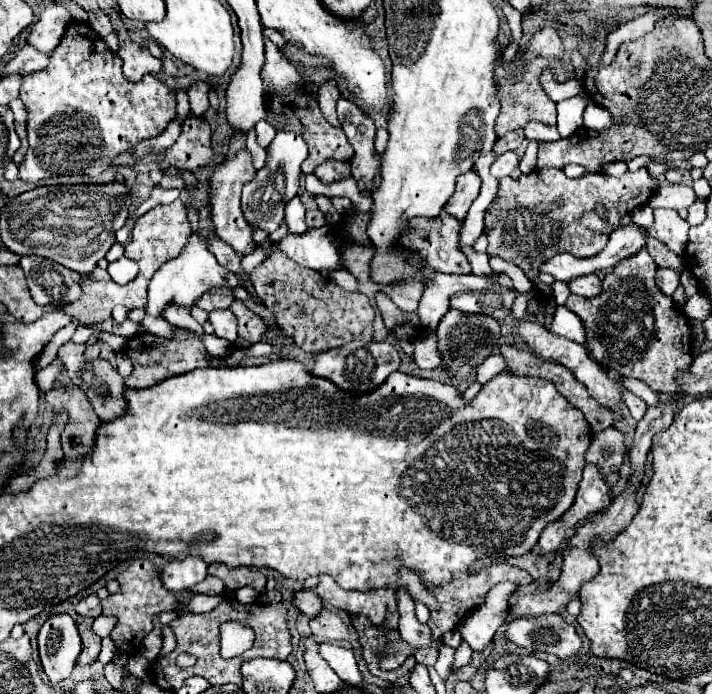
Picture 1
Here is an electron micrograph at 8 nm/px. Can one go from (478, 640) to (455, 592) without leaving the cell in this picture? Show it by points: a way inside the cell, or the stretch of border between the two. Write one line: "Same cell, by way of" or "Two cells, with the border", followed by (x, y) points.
Two cells, with the border (457, 629), (474, 609), (482, 608), (482, 605), (486, 604), (488, 593), (499, 582), (514, 582), (517, 588)

